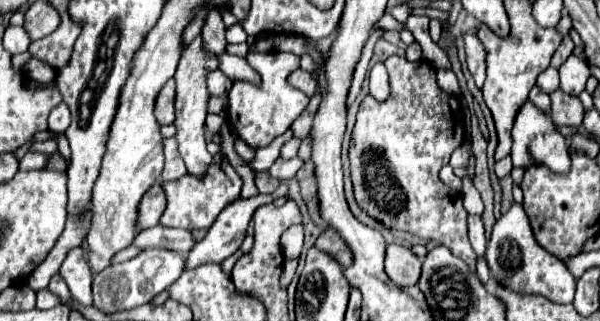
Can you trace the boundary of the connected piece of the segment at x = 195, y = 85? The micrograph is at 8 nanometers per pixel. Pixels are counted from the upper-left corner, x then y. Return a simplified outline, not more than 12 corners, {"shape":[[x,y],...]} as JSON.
{"shape":[[201,37],[183,49],[175,83],[175,129],[187,173],[203,177],[207,71],[217,57]]}

